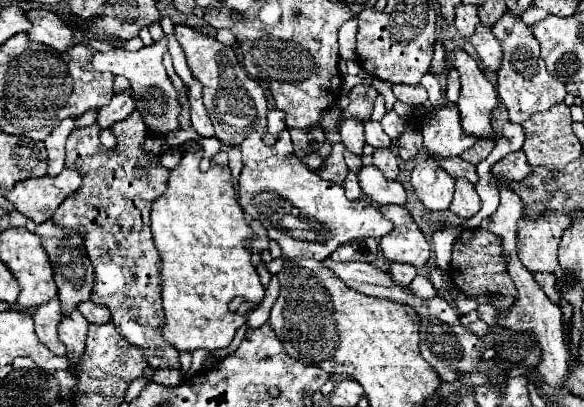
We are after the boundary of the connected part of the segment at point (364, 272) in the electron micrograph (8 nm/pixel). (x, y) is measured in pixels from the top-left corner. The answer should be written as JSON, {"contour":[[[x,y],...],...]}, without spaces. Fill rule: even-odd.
{"contour":[[[328,257],[324,261],[324,265],[328,265],[352,289],[358,289],[368,295],[372,295],[372,285],[380,285],[384,289],[396,285],[394,279],[386,271],[382,271],[370,263],[336,263]]]}

